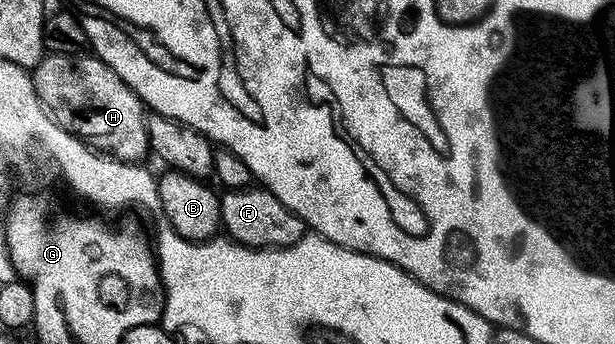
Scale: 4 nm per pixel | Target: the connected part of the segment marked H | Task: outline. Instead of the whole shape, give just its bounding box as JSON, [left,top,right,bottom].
[31,54,149,162]

